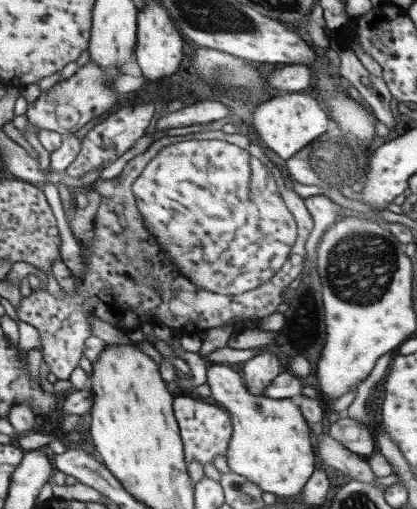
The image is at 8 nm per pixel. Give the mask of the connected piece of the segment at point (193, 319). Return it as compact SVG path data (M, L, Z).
M178 137L160 138L144 153L131 159L118 179L104 180L99 177L96 179L92 187L101 195L101 201L95 217L92 240L79 243L86 270L76 277L74 294L61 290L64 298L54 297L50 291L36 289L20 300L17 315L20 320L29 323L39 331L43 361L48 364L50 371L58 379L68 380L72 371L78 369L78 363L84 358L86 339L94 335L92 319L101 319L114 328L135 336L147 322L153 323L155 319L160 319L174 332L197 334L213 327L224 326L226 322L240 317L242 323L236 325L236 330L240 330L240 328L247 328L245 320L255 317L254 321L258 322L262 317L277 312L276 307L281 303L282 291L301 273L305 263L304 243L313 222L309 212L302 205L302 199L294 191L286 189L284 185L276 185L278 195L284 201L296 225L296 239L278 273L261 286L236 295L214 293L192 283L188 277L178 275L180 273L178 265L174 265L174 261L166 257L166 251L156 241L156 235L148 231L145 216L138 208L133 185L141 177L146 166L166 147L179 142Z

